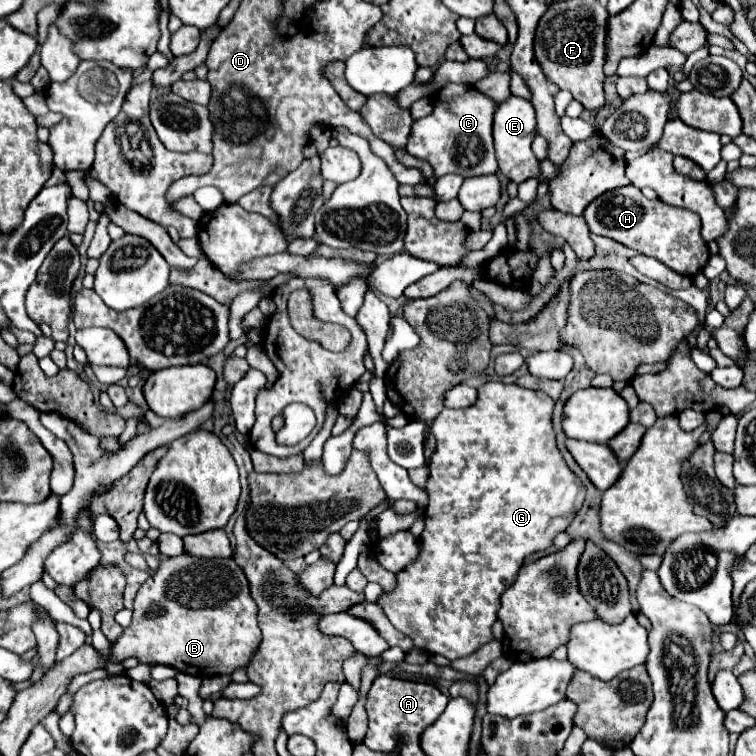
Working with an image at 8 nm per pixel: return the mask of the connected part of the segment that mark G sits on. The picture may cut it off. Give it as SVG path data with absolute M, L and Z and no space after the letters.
M487 382L477 390L477 402L469 408L461 410L449 410L443 408L443 412L435 418L431 426L431 434L437 440L437 450L433 458L429 460L429 480L427 480L427 494L429 494L429 504L425 508L425 530L421 534L423 548L419 548L419 560L415 564L409 564L403 568L403 572L397 572L397 584L391 592L383 592L377 604L383 608L383 612L389 616L389 622L409 636L417 648L423 648L429 654L441 654L449 660L457 660L463 656L469 656L477 652L481 646L493 642L493 632L491 626L497 620L499 604L501 604L501 594L515 582L517 570L521 568L523 560L535 552L541 552L551 546L553 538L563 532L569 522L573 520L575 512L581 508L583 498L585 498L585 488L577 480L577 476L567 468L565 460L561 458L557 446L555 446L555 432L551 426L551 412L553 412L553 400L543 392L543 390L527 390L515 384L503 384L503 382Z

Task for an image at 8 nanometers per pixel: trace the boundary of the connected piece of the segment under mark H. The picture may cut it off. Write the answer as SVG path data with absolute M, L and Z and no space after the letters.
M631 184L623 188L615 188L595 198L585 208L583 216L593 234L611 238L627 248L637 250L639 254L653 256L683 276L693 276L701 272L709 260L707 242L703 242L699 234L701 220L695 212L669 206L661 200L649 200L641 194L639 188Z

